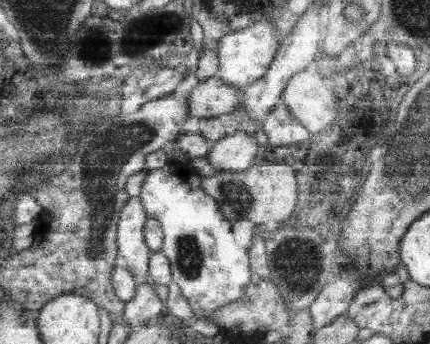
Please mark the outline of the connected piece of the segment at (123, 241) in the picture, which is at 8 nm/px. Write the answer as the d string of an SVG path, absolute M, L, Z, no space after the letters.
M140 197L131 198L130 202L123 210L121 224L119 226L118 244L120 247L120 255L128 261L130 269L136 275L141 284L150 281L150 261L154 251L149 247L146 227L151 219L145 204Z

